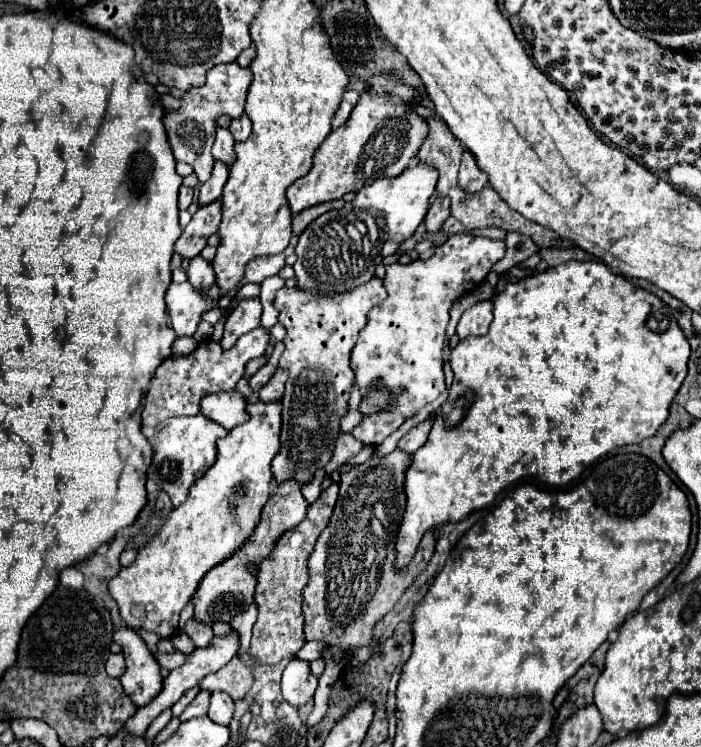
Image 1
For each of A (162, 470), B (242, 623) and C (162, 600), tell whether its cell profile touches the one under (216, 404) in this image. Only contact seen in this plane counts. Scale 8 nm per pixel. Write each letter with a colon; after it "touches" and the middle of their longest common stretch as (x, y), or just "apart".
A: touches (214, 421)
B: apart
C: touches (244, 421)

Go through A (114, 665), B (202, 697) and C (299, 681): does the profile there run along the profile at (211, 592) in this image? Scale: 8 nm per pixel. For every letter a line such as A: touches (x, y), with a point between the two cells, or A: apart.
A: apart
B: apart
C: apart

